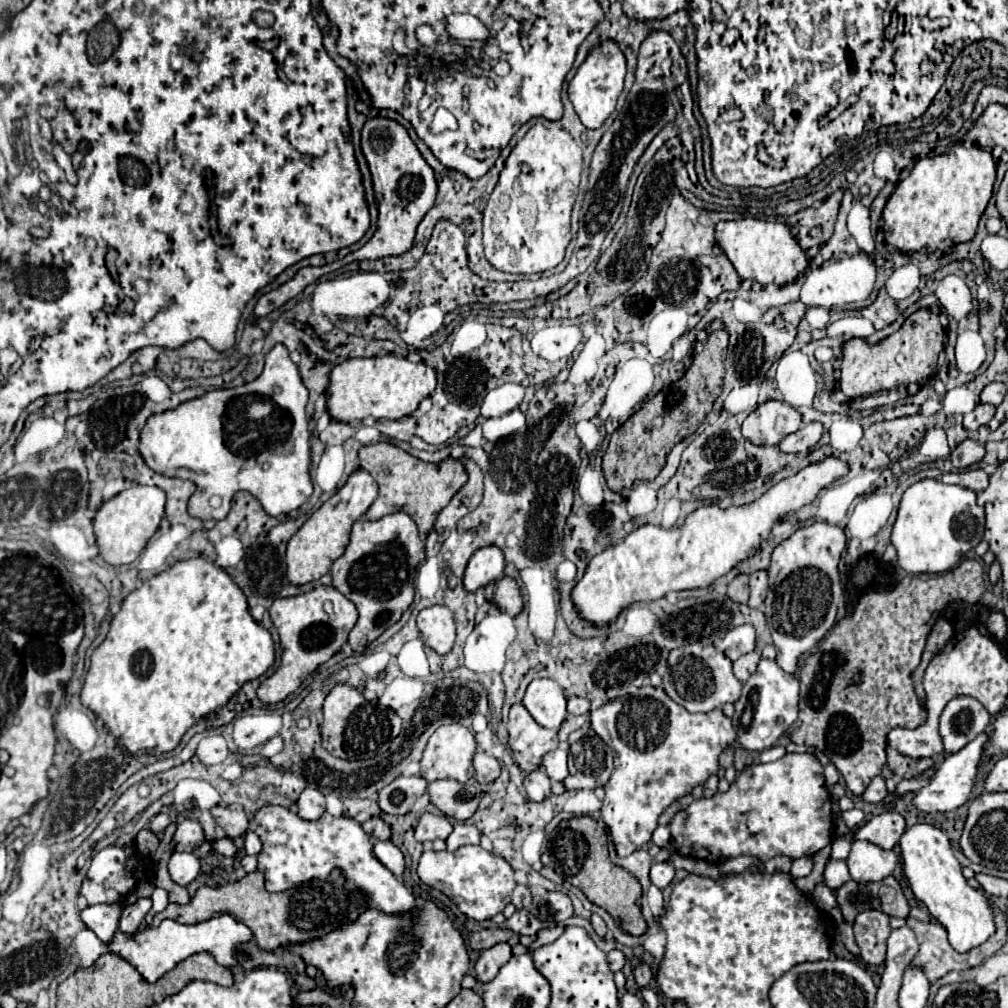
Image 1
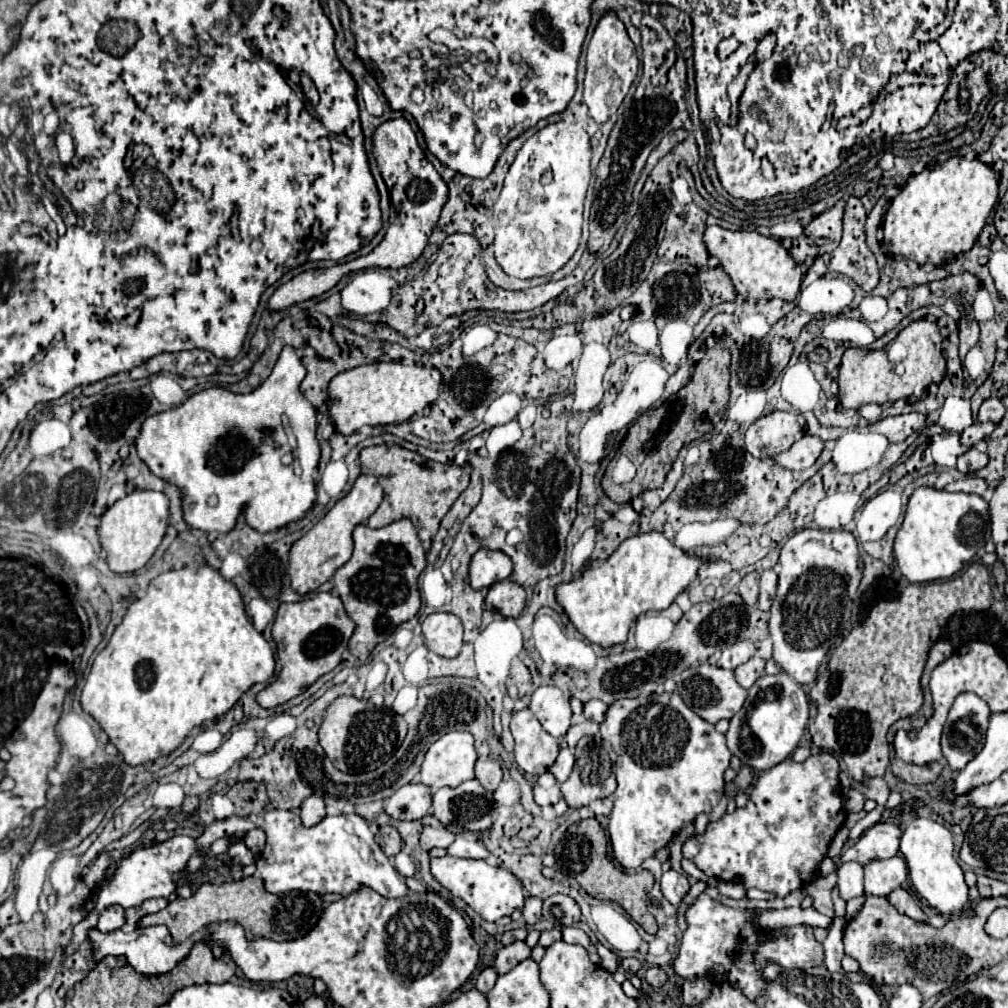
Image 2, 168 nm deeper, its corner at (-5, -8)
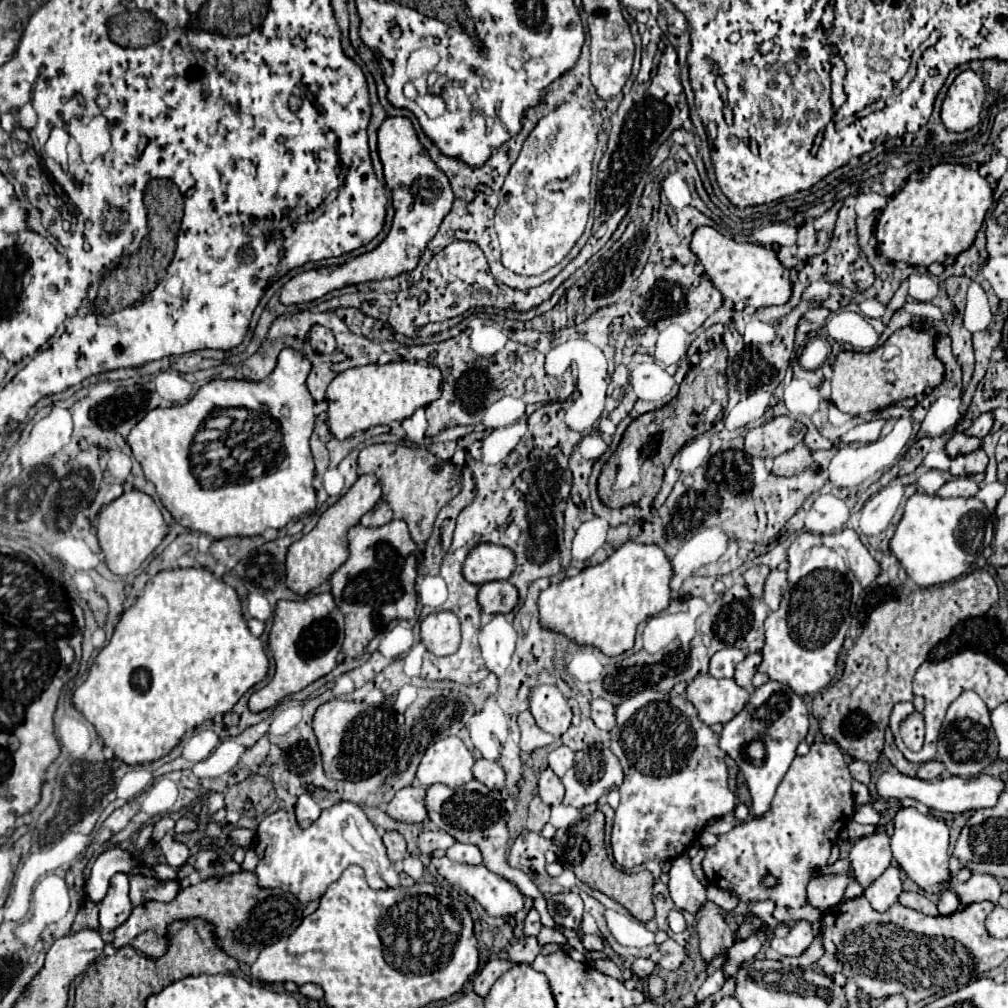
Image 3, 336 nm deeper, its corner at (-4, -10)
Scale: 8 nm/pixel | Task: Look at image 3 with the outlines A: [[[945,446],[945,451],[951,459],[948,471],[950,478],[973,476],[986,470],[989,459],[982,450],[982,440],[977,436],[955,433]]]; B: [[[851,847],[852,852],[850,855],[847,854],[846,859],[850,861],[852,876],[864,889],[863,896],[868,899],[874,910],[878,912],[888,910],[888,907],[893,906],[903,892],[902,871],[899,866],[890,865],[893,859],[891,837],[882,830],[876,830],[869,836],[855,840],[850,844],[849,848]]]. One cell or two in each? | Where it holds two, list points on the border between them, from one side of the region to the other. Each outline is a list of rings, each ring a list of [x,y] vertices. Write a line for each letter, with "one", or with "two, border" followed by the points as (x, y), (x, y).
A: two, border (980, 447), (965, 453), (951, 459)
B: two, border (891, 865), (877, 877), (864, 889)

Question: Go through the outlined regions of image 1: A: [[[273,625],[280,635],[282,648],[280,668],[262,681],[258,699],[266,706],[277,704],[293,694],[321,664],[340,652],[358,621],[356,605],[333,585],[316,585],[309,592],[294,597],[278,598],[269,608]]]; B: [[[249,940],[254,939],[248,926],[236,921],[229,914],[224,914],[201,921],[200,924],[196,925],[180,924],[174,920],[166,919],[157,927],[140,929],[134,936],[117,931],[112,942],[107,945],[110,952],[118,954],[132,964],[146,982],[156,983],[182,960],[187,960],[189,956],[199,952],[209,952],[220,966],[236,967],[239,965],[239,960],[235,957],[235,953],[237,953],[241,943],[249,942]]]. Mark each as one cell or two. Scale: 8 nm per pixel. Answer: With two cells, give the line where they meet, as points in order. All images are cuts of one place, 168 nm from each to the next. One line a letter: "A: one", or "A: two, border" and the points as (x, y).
A: one
B: one

